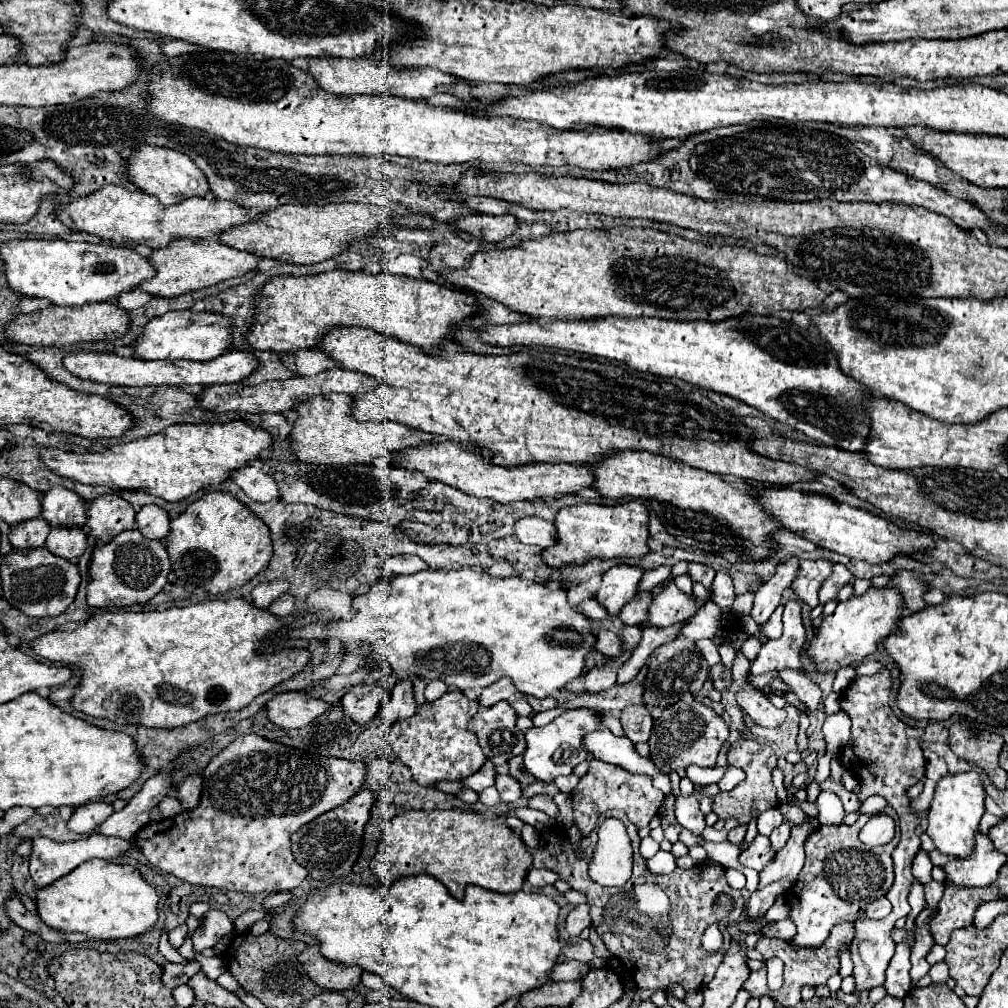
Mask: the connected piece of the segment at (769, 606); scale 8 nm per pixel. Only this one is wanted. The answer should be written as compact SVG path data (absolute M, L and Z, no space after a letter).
M791 557L789 561L785 561L783 565L777 567L775 575L765 585L761 585L757 589L755 603L753 603L753 609L751 609L751 617L757 623L767 623L769 621L771 613L781 603L781 593L793 583L797 567L799 567L799 559Z

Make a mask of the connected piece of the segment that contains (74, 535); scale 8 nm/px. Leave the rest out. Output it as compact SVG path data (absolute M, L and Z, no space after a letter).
M57 527L51 529L45 547L63 559L77 559L85 553L87 549L87 535L79 527Z

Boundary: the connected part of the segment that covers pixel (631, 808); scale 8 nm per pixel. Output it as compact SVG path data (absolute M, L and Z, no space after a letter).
M591 759L589 763L591 763L589 773L581 777L579 785L571 793L573 817L575 817L575 825L581 831L581 835L587 837L595 829L597 817L601 815L601 811L611 811L611 809L623 809L635 827L647 827L649 821L659 813L659 807L665 797L659 789L653 787L651 777L627 773L621 767L603 763L599 759Z

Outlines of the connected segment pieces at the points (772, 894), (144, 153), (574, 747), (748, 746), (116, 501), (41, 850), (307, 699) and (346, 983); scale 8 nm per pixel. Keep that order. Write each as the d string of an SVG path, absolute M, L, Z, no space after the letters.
M807 817L807 819L803 821L803 825L793 827L791 837L789 837L789 843L787 843L781 851L777 851L775 857L773 857L773 863L769 863L769 865L759 873L759 877L761 877L759 887L757 887L755 893L751 893L749 903L747 903L747 907L745 907L745 913L747 913L747 919L749 919L749 921L755 921L755 919L763 917L763 915L769 911L769 907L775 903L775 897L777 897L777 895L785 895L785 893L791 889L791 885L797 881L797 875L799 875L799 871L801 871L801 867L803 867L803 861L805 861L803 843L805 843L805 839L809 837L809 833L817 829L817 825L819 825L817 819Z
M143 145L127 161L129 161L127 175L131 183L149 195L155 195L165 205L175 205L189 197L205 197L209 193L209 183L205 179L205 173L185 153L167 147Z
M569 709L561 717L553 719L545 727L531 727L525 731L527 749L523 755L523 767L543 783L553 783L559 775L571 775L577 763L585 761L585 749L583 749L583 737L591 731L601 729L599 713L595 709Z
M743 739L743 741L739 741L737 745L733 745L729 749L727 759L729 759L729 765L735 765L735 767L743 769L747 773L747 777L733 791L721 791L715 797L713 811L719 815L721 821L737 819L741 825L747 825L753 819L753 813L759 815L759 813L769 811L769 809L779 805L777 791L775 791L773 781L771 781L771 771L777 767L777 755L775 755L775 751L771 747L761 745L757 741L745 741Z
M115 493L97 497L87 511L89 533L103 543L109 543L119 533L133 529L133 525L135 513L131 503L127 503Z
M91 835L79 841L67 841L67 843L57 843L51 841L49 837L33 837L31 839L31 855L29 855L29 869L31 869L31 877L35 881L37 887L47 887L49 883L61 879L63 875L71 873L75 867L79 867L81 863L89 861L89 859L117 859L127 855L135 843L133 841L123 841L117 837L103 837L103 835Z
M289 691L289 693L277 693L273 701L267 703L269 719L283 727L283 729L297 729L309 725L313 719L329 711L331 703L325 703L321 699L315 699L301 691Z
M307 947L301 955L299 961L303 963L305 973L313 983L327 991L345 991L345 989L355 989L361 981L361 967L341 967L329 959L325 959L319 953L319 947Z

